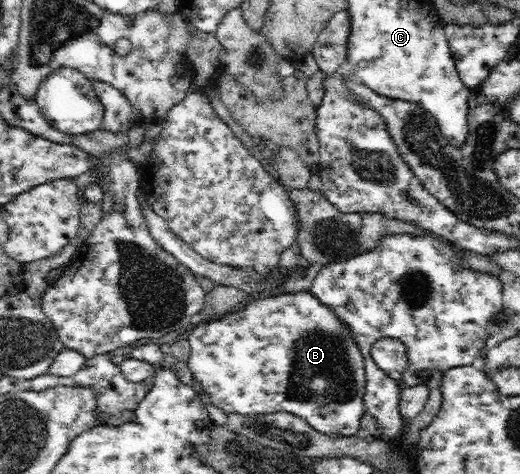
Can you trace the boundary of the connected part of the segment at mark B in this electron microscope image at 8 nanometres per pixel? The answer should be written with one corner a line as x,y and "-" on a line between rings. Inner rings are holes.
279,291
273,294
263,294
259,299
253,301
249,299
246,306
241,311
227,312
225,316
218,320
207,320
197,324
193,332
188,337
190,343
190,355
187,361
192,377
199,381
203,389
211,399
213,405
222,409
227,415
261,415
274,414
275,412
289,412
303,418
313,429
323,432
323,434
340,434
341,436
357,435
360,428
360,421
365,413
364,393
366,390
366,371
364,370
364,357
360,352
360,347
355,341
351,330
343,323
338,315
335,315
332,307
323,305
317,297
309,291
284,292
-
327,405
327,413
321,415
321,407

